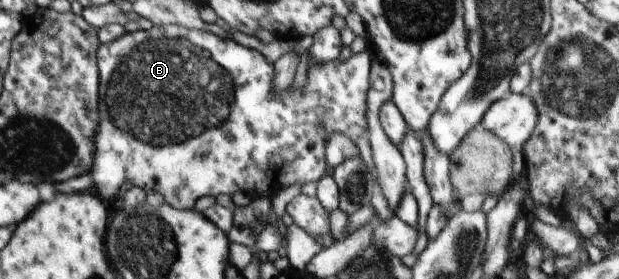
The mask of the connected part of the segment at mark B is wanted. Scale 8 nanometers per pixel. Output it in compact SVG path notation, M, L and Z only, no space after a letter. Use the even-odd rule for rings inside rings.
M161 25L153 26L146 31L127 31L118 39L107 44L101 43L96 55L100 74L99 126L93 139L95 156L93 156L91 178L93 178L93 184L97 186L101 198L105 198L105 200L113 200L119 196L119 187L123 182L132 182L135 187L141 187L146 194L159 192L167 203L177 209L193 209L194 203L201 196L216 197L218 194L233 196L235 192L245 192L251 199L255 197L271 198L280 188L286 188L291 184L302 186L307 182L318 181L322 176L329 174L330 170L325 158L325 141L331 133L344 134L355 142L359 136L368 130L366 112L372 59L367 50L360 54L353 54L346 62L339 60L330 63L309 62L308 80L305 88L295 89L292 85L287 91L274 90L274 65L269 63L263 54L256 49L243 47L235 41L223 40L205 30L189 29L181 25Z

